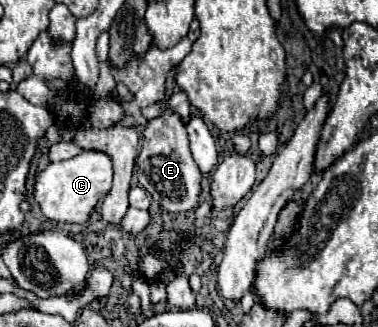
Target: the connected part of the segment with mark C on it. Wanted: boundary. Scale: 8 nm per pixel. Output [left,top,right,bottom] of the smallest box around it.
[34,151,112,225]

